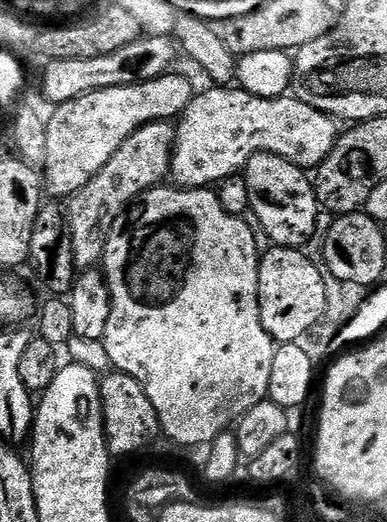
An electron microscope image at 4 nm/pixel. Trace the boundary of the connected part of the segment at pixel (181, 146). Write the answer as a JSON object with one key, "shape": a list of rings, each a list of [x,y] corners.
{"shape":[[[208,86],[205,92],[197,91],[189,106],[179,117],[176,129],[176,144],[172,148],[172,166],[170,180],[173,185],[182,188],[206,188],[216,186],[221,181],[243,173],[250,158],[259,152],[269,152],[286,158],[305,170],[315,169],[330,154],[338,139],[337,121],[325,112],[306,106],[306,102],[291,95],[270,98],[258,98],[254,94],[237,90],[232,86]]]}

